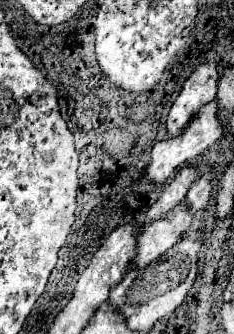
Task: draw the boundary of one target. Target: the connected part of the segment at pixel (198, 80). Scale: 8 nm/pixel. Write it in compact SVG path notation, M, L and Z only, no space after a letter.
M202 64L198 66L190 78L184 82L180 96L170 108L168 114L168 134L170 136L180 136L184 126L194 118L200 106L208 104L210 100L216 98L216 88L218 88L218 72L216 64Z

